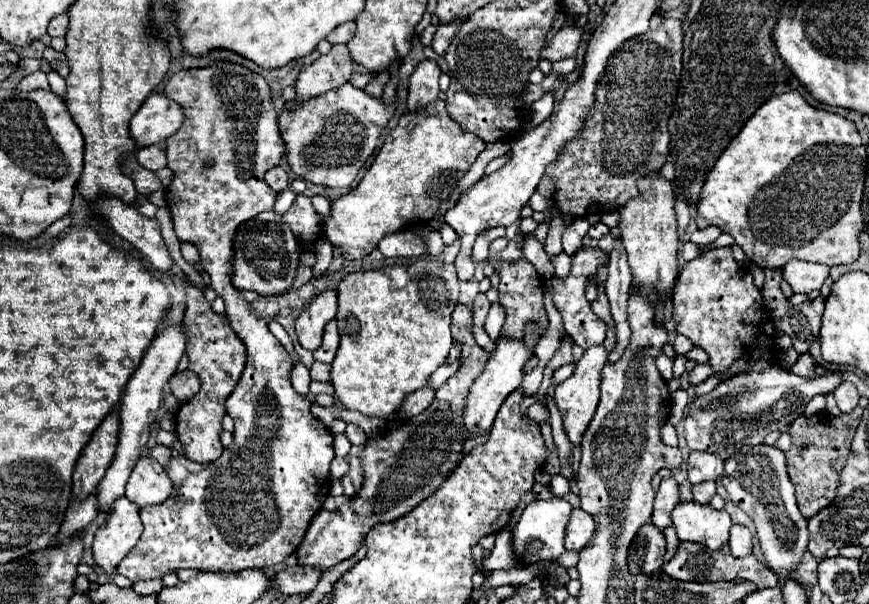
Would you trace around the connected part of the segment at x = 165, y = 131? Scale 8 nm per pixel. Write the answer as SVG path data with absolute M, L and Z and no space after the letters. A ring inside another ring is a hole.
M151 94L131 118L129 136L135 140L137 148L145 148L167 140L181 124L181 108L177 108L173 100L165 100L163 94Z

